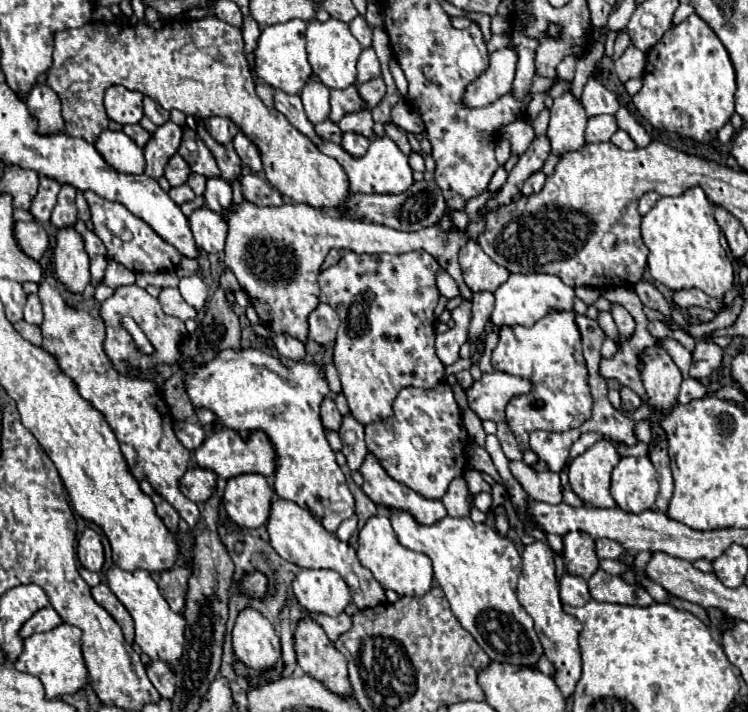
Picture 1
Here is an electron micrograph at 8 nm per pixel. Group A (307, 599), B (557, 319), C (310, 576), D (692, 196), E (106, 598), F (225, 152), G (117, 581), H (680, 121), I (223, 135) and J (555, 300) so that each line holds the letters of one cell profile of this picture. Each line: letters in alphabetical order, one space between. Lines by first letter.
A C
B
D
E
F
G
H
I
J

